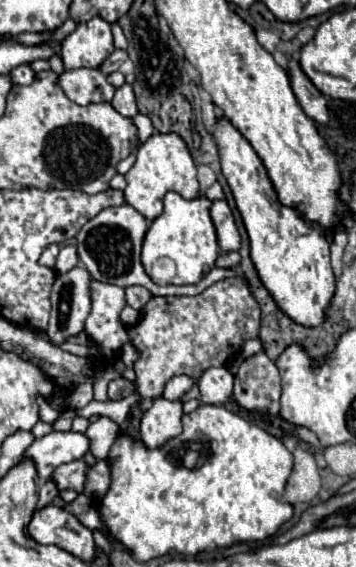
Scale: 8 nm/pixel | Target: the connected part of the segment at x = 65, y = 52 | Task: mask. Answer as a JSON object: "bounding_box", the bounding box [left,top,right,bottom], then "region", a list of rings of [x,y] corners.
{"bounding_box":[60,17,114,69],"region":[[[94,17],[80,23],[60,45],[60,57],[64,69],[98,67],[114,51],[110,23],[102,17]]]}

